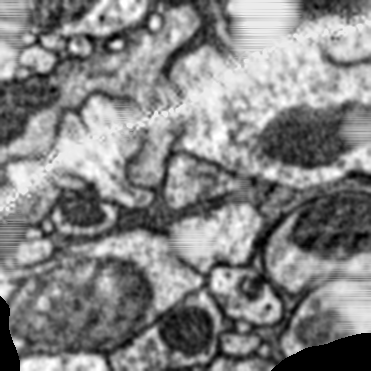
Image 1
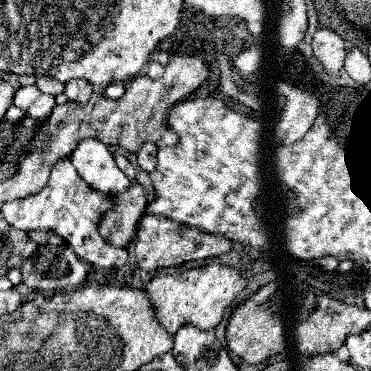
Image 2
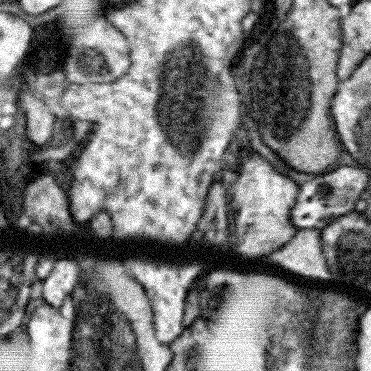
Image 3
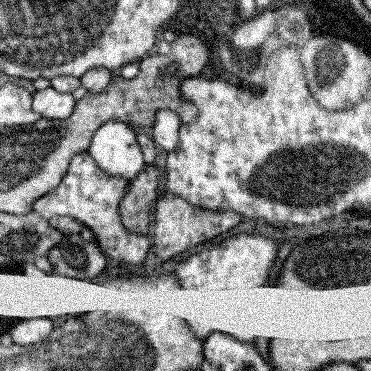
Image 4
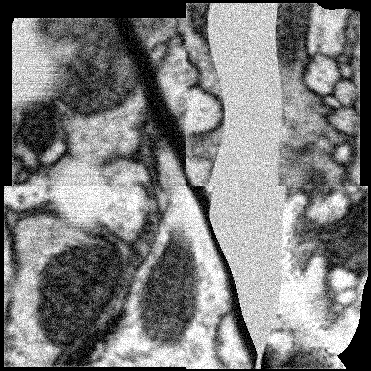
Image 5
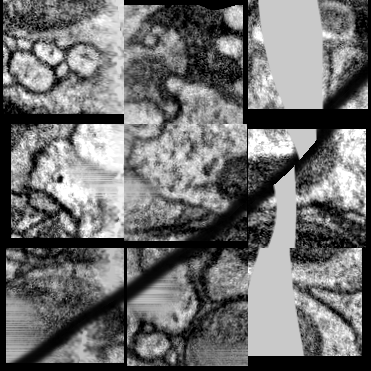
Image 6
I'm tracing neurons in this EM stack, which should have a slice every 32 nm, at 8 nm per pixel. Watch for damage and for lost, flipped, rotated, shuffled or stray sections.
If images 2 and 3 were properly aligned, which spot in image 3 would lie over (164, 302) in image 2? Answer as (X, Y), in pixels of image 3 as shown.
(267, 246)

